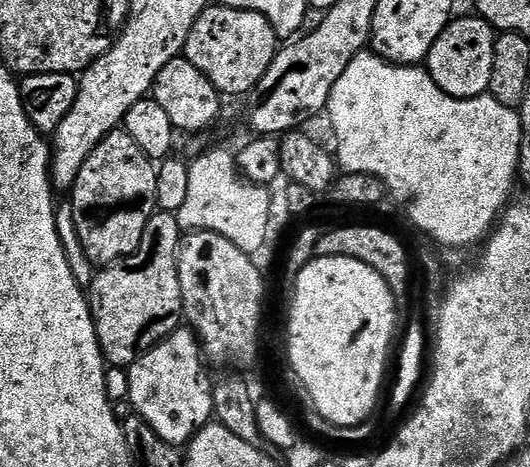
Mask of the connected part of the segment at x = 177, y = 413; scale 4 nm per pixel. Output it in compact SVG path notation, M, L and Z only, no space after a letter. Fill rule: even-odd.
M180 326L179 330L166 335L156 347L150 347L138 361L126 368L129 377L127 399L130 410L139 415L170 447L179 449L190 443L192 437L208 423L212 422L213 379L207 376L208 364L201 350L199 336L190 326Z

